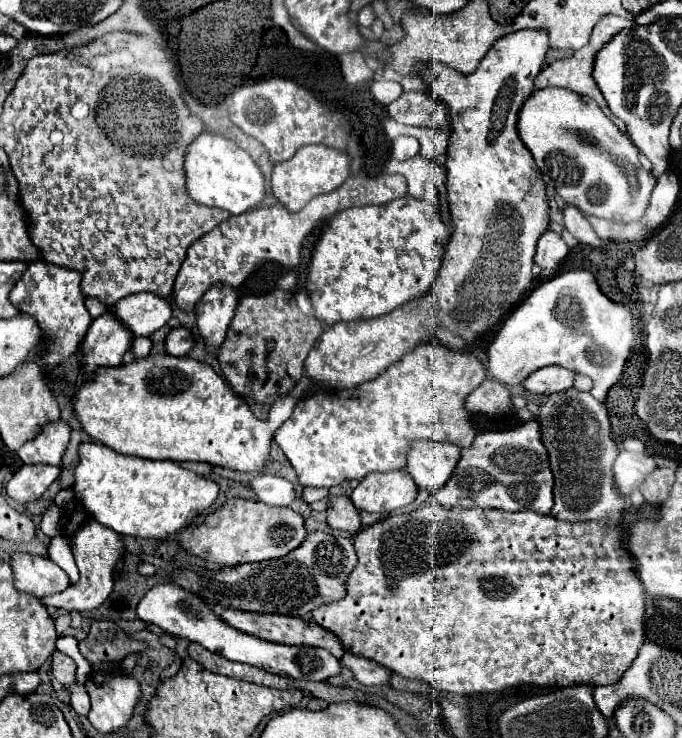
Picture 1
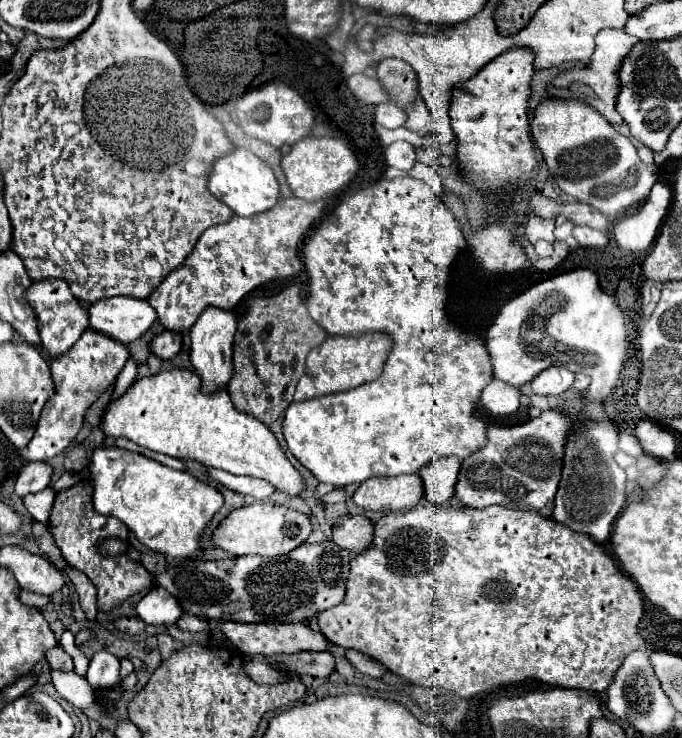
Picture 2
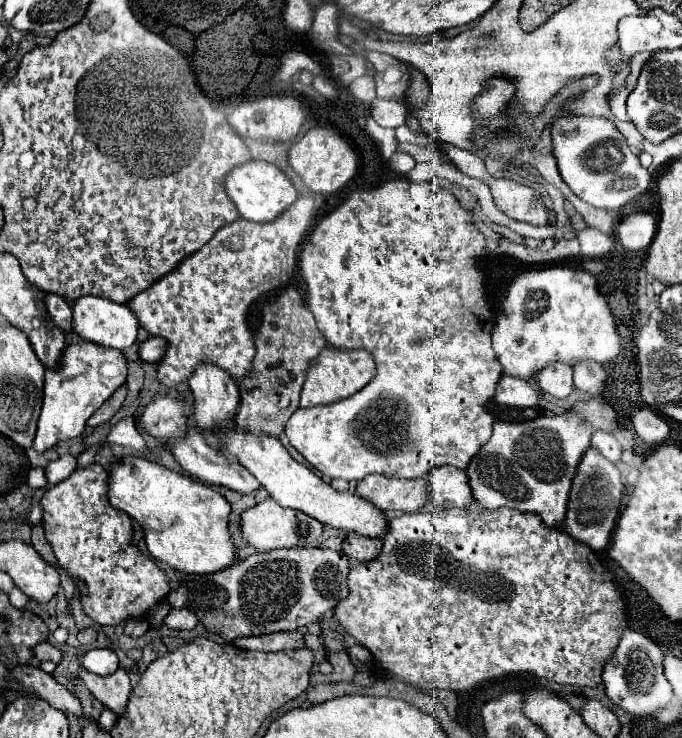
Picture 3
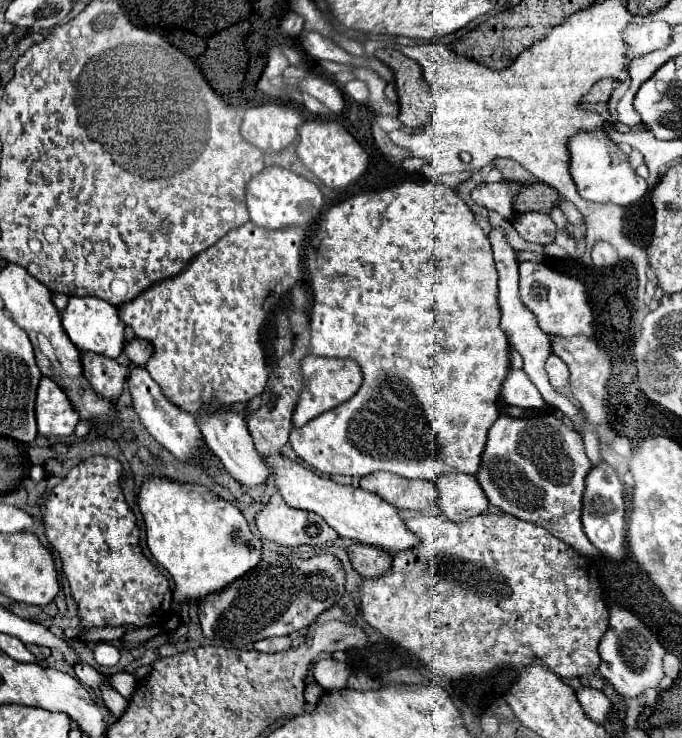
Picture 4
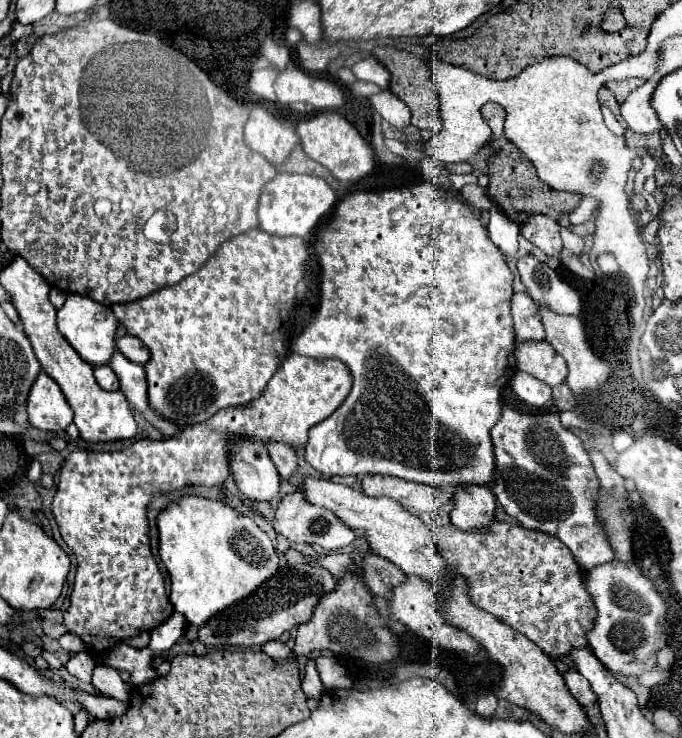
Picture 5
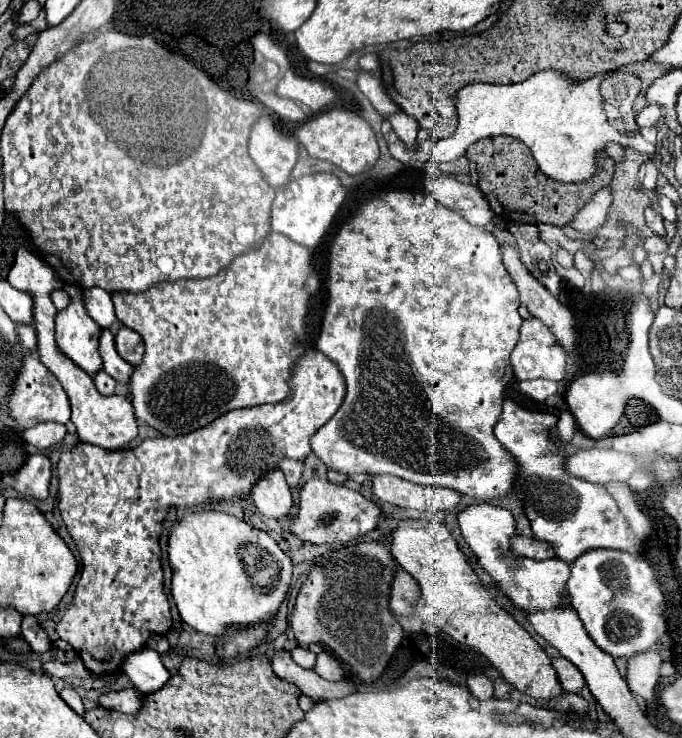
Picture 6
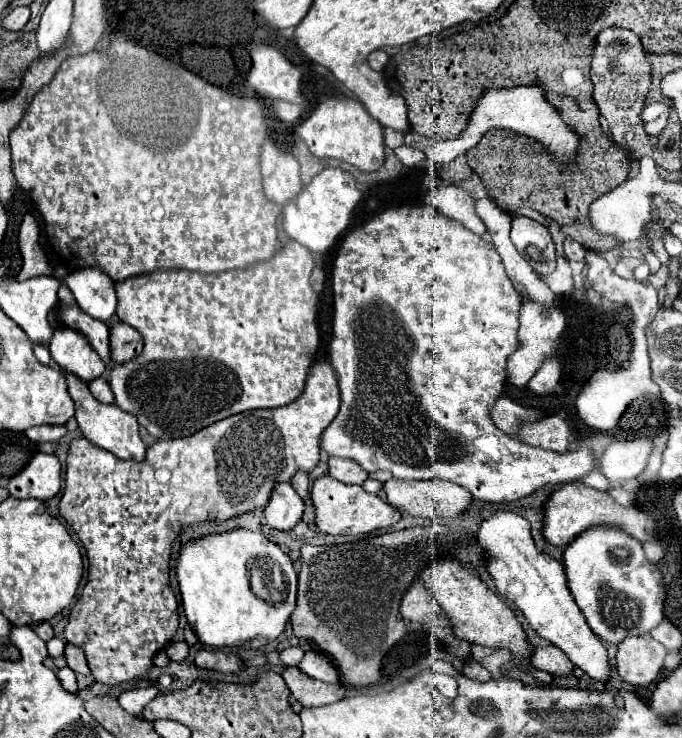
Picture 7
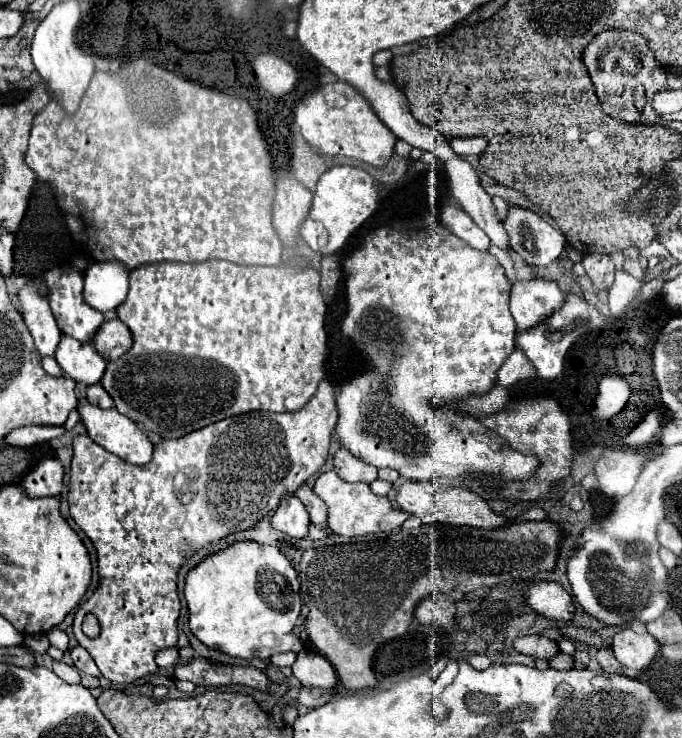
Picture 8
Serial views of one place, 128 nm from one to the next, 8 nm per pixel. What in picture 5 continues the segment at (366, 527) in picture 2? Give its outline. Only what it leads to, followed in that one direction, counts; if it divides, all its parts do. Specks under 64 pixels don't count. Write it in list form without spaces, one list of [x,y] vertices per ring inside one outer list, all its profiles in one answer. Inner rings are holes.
[[[368,554],[364,558],[364,578],[376,596],[388,598],[392,590],[406,580],[406,574],[390,560],[376,554]]]

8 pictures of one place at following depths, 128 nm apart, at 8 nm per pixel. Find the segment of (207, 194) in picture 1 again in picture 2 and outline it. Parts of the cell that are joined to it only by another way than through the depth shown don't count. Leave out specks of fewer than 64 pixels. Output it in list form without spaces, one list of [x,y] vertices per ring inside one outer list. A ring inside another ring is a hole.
[[[242,148],[216,160],[216,166],[208,174],[208,188],[218,200],[228,204],[232,212],[238,216],[262,214],[280,200],[280,186],[272,168],[264,160],[260,160],[256,154]]]

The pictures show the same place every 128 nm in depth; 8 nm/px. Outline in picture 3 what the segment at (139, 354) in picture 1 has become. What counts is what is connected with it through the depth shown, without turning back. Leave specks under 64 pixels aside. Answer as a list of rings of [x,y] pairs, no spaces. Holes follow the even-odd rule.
[[[120,386],[120,388],[112,394],[112,398],[106,400],[106,402],[100,406],[100,410],[96,410],[96,412],[90,416],[90,420],[88,420],[86,424],[88,424],[88,426],[100,426],[100,424],[108,422],[108,420],[120,410],[124,398],[126,398],[126,386]]]

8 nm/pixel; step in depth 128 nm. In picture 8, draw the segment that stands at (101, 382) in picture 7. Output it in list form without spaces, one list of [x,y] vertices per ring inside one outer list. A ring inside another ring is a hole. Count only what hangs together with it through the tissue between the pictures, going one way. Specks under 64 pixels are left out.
[[[100,384],[88,386],[88,402],[94,404],[94,406],[98,406],[98,408],[112,408],[114,406],[112,398],[108,396],[108,392]]]

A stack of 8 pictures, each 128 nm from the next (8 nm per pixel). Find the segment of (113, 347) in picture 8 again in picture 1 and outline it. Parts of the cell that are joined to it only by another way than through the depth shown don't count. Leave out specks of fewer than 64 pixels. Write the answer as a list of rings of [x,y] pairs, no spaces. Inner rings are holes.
[[[176,328],[166,336],[164,346],[170,356],[186,356],[190,352],[190,348],[194,346],[192,332],[186,328]]]

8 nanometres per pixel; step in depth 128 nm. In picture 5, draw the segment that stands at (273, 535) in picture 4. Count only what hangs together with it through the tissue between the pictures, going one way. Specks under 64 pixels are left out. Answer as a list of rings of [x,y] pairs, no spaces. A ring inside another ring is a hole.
[[[292,492],[292,494],[286,494],[280,504],[278,504],[278,510],[276,510],[276,516],[274,516],[274,522],[272,522],[274,530],[282,536],[286,536],[290,542],[304,542],[304,544],[318,544],[326,550],[338,550],[342,546],[348,546],[354,538],[356,538],[356,532],[348,526],[344,526],[332,510],[328,508],[322,508],[322,506],[314,506],[306,500],[304,492]]]

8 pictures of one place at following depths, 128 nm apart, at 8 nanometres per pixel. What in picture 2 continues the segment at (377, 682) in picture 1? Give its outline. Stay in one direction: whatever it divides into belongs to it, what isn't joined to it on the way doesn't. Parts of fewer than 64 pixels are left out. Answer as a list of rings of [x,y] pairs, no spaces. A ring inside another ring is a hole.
[[[346,650],[346,656],[348,656],[350,664],[352,664],[356,670],[360,670],[362,674],[366,674],[366,676],[382,678],[384,672],[386,672],[386,668],[384,668],[380,662],[376,662],[374,658],[370,658],[370,656],[366,656],[366,654],[358,652],[358,650]]]

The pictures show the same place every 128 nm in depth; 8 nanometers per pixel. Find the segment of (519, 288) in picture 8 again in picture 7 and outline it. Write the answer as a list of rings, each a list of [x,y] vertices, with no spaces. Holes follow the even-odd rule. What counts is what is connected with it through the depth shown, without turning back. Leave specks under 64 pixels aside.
[[[522,298],[520,306],[520,328],[518,328],[518,342],[520,346],[516,348],[514,354],[508,356],[508,382],[514,386],[526,386],[528,380],[536,374],[540,364],[544,362],[546,356],[550,356],[558,348],[558,340],[562,336],[562,330],[566,326],[566,318],[562,308],[556,304],[544,306],[540,302],[534,302],[530,298]]]

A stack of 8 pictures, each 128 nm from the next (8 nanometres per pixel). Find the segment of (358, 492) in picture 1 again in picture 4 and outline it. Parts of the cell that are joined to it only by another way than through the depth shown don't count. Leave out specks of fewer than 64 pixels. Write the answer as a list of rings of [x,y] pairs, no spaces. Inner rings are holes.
[[[374,472],[360,480],[360,488],[374,492],[394,504],[396,508],[406,510],[428,510],[436,504],[436,484],[426,480],[408,480],[390,472]]]

